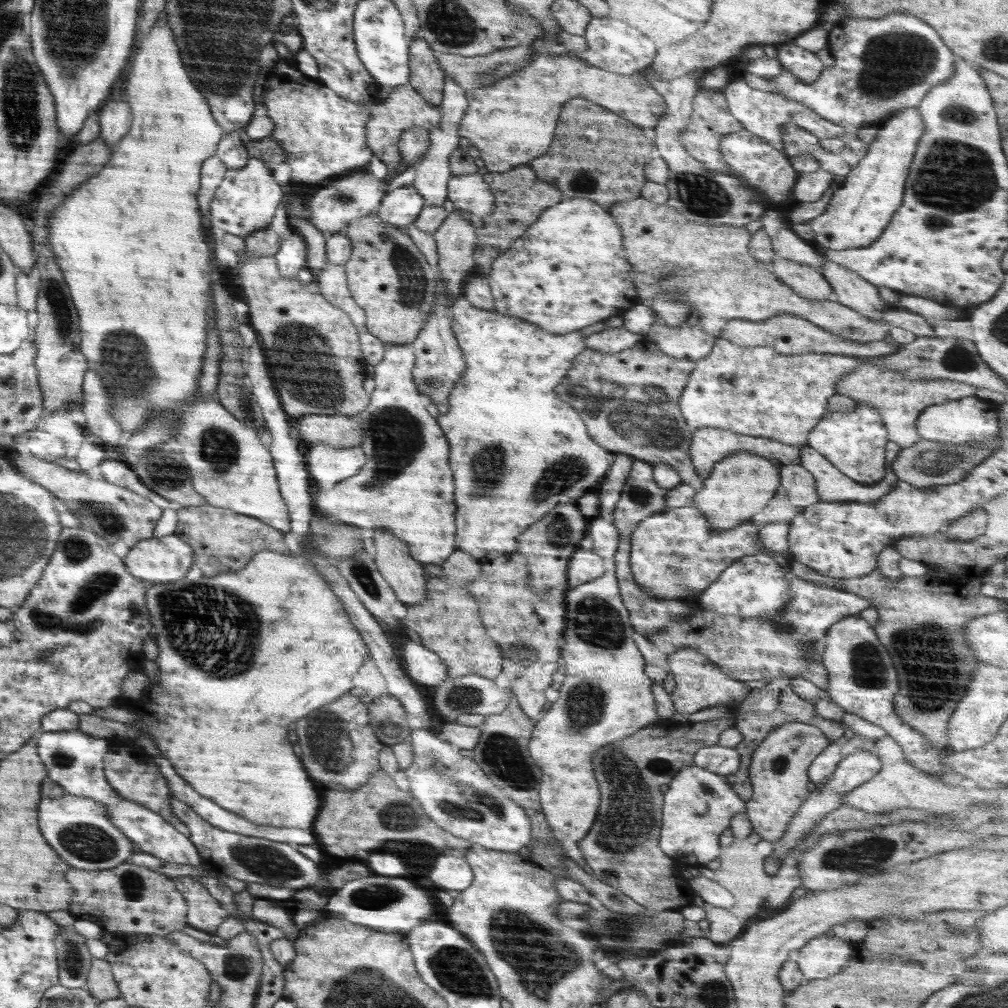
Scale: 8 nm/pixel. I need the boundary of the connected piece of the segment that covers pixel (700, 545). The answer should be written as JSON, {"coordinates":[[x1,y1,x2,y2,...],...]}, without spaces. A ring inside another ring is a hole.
{"coordinates":[[688,504,686,506,683,506,682,508,672,508,664,510,664,512,653,514,652,516,649,516,649,518,646,518,645,520,642,520,636,526,636,529,632,532,632,536,630,537,630,568,631,572,633,574,634,582,636,582,638,588,641,588,644,592,646,591,656,591,656,598,664,598,668,600,672,599,678,599,681,600,682,595,684,593,690,592,690,589,692,589,692,592,695,592,695,596,698,598,702,592,704,592,704,589,706,587,710,586,718,577,720,574,722,574,722,571,725,568,728,568,733,562,736,562,739,558,742,558,743,556,748,556,752,554,756,554,758,552,764,552,766,554,770,553,778,553,778,552,768,552,760,542,758,542,758,534,757,530,755,528,755,525,752,521,749,521,748,523,743,523,742,525,739,525,737,528,734,528,730,531,716,531,715,529,711,528,711,525,706,521,706,518,704,514,698,510,698,508,694,508,691,504]]}

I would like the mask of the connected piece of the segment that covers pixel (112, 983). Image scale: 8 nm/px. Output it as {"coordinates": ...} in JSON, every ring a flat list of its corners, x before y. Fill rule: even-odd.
{"coordinates":[[106,959,94,960,87,974,87,984,84,988,101,1002,121,997,120,989,111,973,111,966]]}

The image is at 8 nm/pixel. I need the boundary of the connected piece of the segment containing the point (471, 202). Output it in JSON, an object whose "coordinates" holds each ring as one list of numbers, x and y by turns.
{"coordinates":[[478,172,460,176,450,175,447,199,454,204,455,209,470,212,480,218,494,211,494,196]]}

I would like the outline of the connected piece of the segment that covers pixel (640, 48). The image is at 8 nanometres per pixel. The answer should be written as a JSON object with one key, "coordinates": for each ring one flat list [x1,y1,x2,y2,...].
{"coordinates":[[608,16,592,18,590,24,586,27,584,38,586,39,587,48,580,53,568,52,567,54,570,57,578,58,586,64,600,68,600,70,608,70,616,72,616,74,624,74,624,76,632,76,640,70,648,68,648,64,651,64,654,60,658,50,652,38,644,36,642,30]]}

